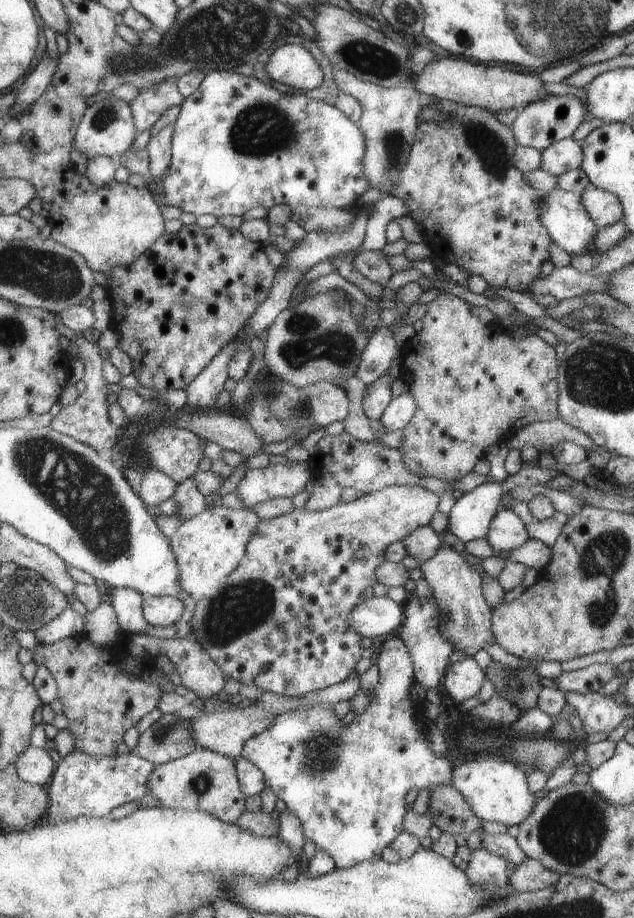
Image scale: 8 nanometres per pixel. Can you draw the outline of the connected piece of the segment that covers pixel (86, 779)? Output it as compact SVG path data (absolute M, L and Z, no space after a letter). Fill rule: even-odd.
M72 750L63 755L49 782L50 810L44 822L54 825L83 815L110 817L111 812L125 802L136 802L151 793L149 779L156 768L155 763L139 758L133 752L117 757L94 757L83 751Z

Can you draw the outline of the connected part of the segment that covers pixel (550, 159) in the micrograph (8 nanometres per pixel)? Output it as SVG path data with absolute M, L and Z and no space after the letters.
M567 137L552 142L540 154L539 168L547 174L559 176L568 170L575 170L582 159L580 143Z

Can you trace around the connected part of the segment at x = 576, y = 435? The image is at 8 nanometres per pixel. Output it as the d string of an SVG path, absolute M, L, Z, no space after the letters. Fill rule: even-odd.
M559 416L550 421L537 421L519 429L505 443L508 449L520 451L525 444L536 447L539 444L553 448L558 442L571 441L584 448L588 453L589 448L595 447L593 441L575 427L565 424Z

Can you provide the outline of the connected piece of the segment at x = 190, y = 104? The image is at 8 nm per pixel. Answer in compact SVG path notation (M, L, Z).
M211 71L201 83L201 86L186 98L182 104L180 113L176 120L176 131L172 140L171 166L162 178L164 185L164 199L155 196L155 200L161 205L175 206L183 212L191 212L197 218L201 215L221 216L243 216L250 210L265 206L271 210L274 206L289 205L298 207L307 205L308 207L341 207L353 206L363 193L370 188L369 179L364 173L364 156L368 149L366 137L363 131L354 123L347 114L341 112L334 104L312 99L305 95L295 94L289 96L281 94L274 85L267 86L266 82L259 82L251 76L246 77L232 71Z

